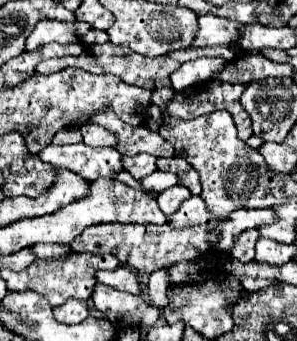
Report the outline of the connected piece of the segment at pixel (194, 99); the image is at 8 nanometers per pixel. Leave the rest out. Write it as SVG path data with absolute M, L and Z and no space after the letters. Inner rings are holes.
M209 79L199 85L193 85L191 89L175 93L175 97L167 105L167 115L179 119L191 119L211 113L215 109L225 109L231 113L239 129L239 139L247 141L253 135L253 131L251 131L251 119L247 117L247 111L239 103L243 91L245 91L243 83L231 85L225 81Z

